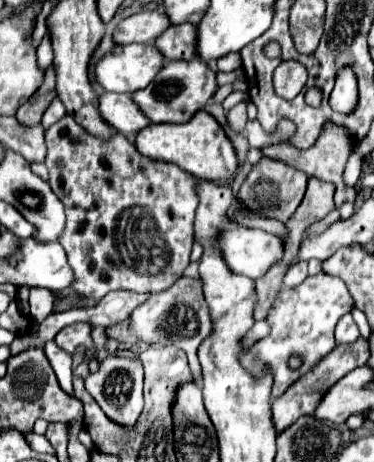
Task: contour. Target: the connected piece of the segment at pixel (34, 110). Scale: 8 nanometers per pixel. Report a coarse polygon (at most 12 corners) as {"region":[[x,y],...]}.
{"region":[[55,69],[45,73],[39,91],[25,101],[17,119],[23,125],[39,123],[55,97]]}

